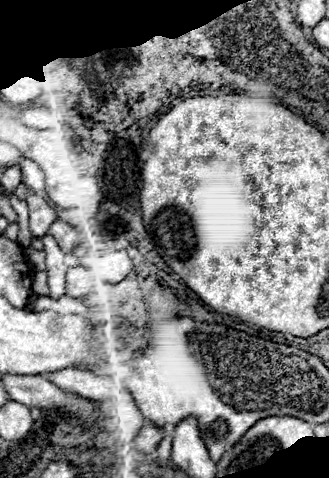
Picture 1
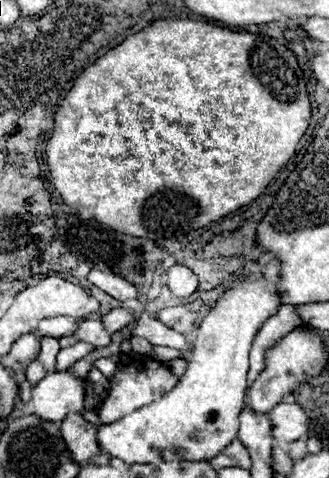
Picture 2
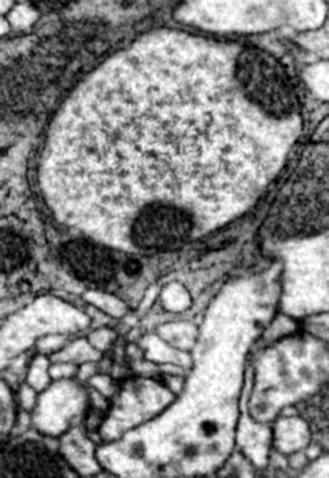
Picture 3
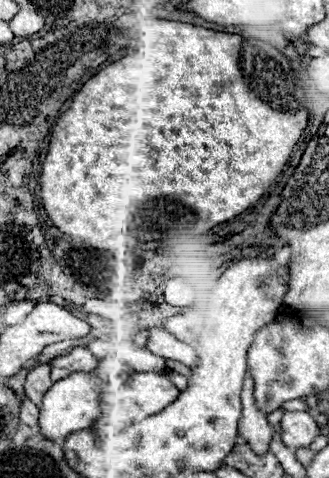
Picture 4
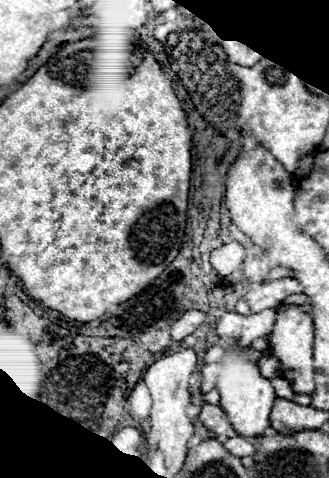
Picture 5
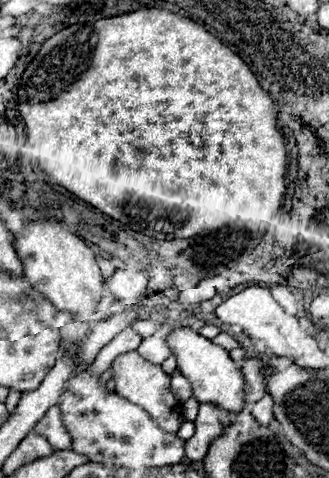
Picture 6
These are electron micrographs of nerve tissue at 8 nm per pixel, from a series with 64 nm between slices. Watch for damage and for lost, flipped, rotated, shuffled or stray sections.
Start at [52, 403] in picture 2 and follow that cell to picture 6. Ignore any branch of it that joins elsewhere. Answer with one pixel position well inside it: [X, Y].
[213, 378]

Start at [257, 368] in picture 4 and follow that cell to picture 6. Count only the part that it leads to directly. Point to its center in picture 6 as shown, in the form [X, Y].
[9, 332]

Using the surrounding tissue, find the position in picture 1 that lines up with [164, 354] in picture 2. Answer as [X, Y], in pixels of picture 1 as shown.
[40, 288]

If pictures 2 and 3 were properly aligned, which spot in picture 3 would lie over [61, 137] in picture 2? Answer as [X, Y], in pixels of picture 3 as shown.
[48, 154]

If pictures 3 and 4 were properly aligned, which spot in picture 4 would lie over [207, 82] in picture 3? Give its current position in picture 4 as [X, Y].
[207, 75]

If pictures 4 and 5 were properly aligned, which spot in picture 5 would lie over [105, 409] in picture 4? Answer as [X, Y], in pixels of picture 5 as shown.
[266, 382]

